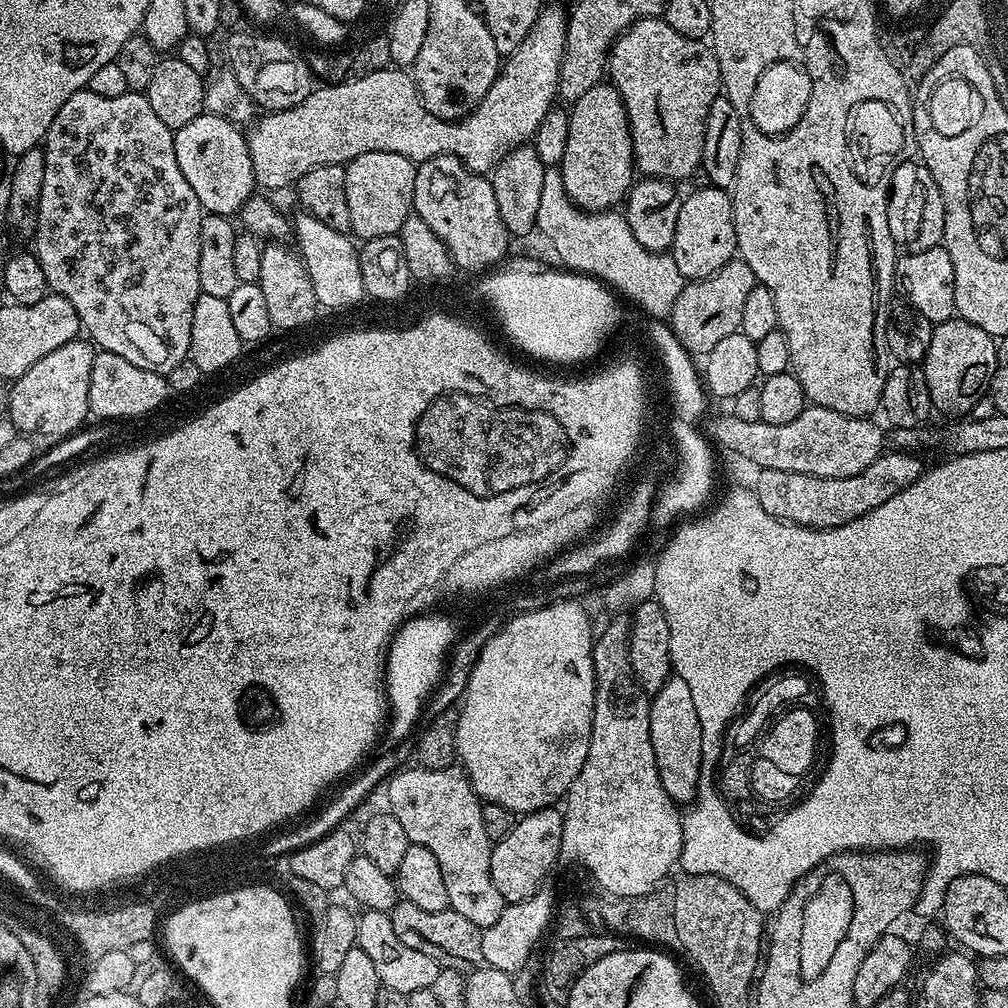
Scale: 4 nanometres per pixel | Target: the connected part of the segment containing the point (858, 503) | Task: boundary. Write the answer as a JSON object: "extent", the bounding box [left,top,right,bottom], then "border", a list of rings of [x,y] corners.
{"extent":[754,450,921,528],"border":[[[903,450],[885,451],[862,474],[854,474],[850,478],[818,478],[810,474],[790,474],[790,470],[759,469],[755,474],[754,491],[758,502],[762,502],[762,510],[779,520],[789,520],[791,524],[801,524],[803,528],[837,528],[859,516],[865,516],[871,508],[882,506],[886,498],[894,498],[906,486],[920,477],[921,457]]]}

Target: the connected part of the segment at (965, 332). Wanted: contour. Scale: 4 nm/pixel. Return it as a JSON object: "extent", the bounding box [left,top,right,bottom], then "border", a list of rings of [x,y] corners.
{"extent":[922,318,997,418],"border":[[[953,318],[933,327],[930,350],[926,350],[922,367],[930,402],[944,418],[964,418],[974,410],[974,402],[989,391],[996,369],[997,341],[986,330],[970,322]]]}

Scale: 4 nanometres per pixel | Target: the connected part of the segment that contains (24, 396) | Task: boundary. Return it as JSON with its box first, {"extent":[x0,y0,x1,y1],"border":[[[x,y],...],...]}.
{"extent":[6,338,97,438],"border":[[[77,338],[66,342],[66,346],[58,346],[58,350],[50,350],[50,354],[38,358],[26,374],[11,381],[6,416],[17,433],[63,438],[85,427],[84,419],[90,416],[90,370],[94,370],[96,353],[97,349],[87,339]]]}

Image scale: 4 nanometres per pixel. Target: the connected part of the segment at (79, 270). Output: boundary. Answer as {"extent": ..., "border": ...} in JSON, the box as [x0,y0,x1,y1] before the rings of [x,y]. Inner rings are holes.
{"extent":[34,90,202,374],"border":[[[85,90],[66,98],[62,110],[58,110],[58,114],[54,114],[54,122],[50,122],[50,130],[44,135],[42,147],[45,170],[42,174],[42,194],[38,198],[34,255],[42,266],[42,274],[46,274],[49,289],[74,306],[87,339],[97,349],[118,354],[118,358],[126,358],[126,362],[142,366],[142,370],[161,374],[174,370],[178,362],[189,359],[190,322],[194,322],[194,302],[198,302],[201,293],[198,282],[198,234],[202,209],[198,194],[190,190],[190,182],[186,182],[182,170],[178,170],[173,129],[168,128],[158,114],[154,114],[147,95],[130,90],[118,98],[102,98],[102,94]]]}

